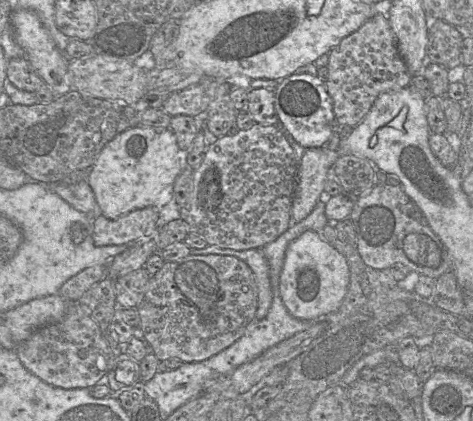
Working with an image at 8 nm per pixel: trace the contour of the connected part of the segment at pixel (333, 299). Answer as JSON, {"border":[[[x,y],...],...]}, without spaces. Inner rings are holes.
{"border":[[[307,230],[288,245],[283,268],[280,274],[280,295],[289,313],[300,320],[325,320],[342,304],[350,281],[350,274],[345,257],[334,247],[325,242],[318,232]]]}

